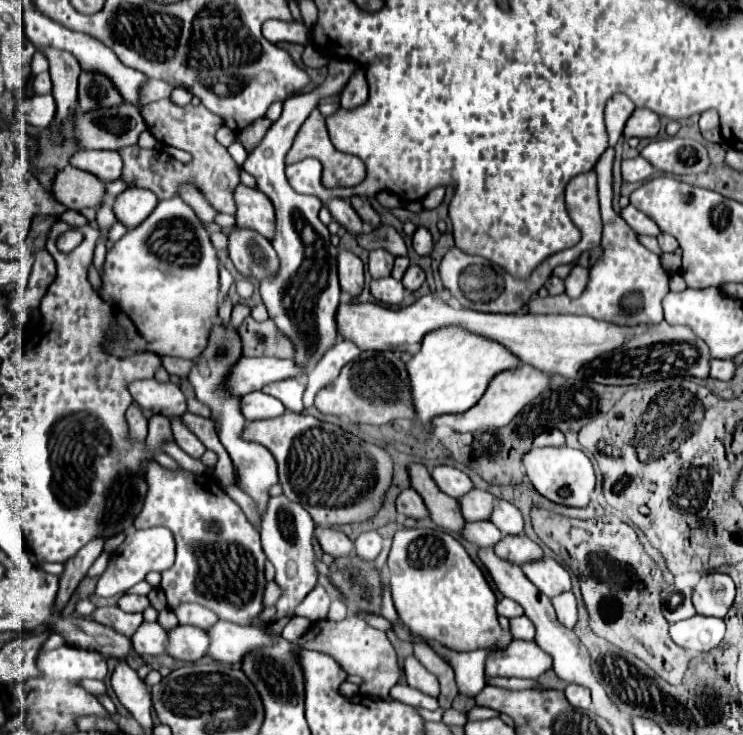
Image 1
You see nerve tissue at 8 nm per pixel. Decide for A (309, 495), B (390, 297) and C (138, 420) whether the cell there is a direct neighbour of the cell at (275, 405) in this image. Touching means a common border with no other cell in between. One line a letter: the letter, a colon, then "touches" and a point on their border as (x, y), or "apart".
A: touches (267, 419)
B: apart
C: apart

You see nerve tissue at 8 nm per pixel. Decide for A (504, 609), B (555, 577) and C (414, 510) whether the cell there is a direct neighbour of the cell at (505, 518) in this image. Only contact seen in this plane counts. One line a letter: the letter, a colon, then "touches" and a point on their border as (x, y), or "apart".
A: apart
B: apart
C: apart

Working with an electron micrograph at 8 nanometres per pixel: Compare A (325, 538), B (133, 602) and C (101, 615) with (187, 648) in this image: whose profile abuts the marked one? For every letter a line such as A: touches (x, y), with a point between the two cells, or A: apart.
A: apart
B: apart
C: apart

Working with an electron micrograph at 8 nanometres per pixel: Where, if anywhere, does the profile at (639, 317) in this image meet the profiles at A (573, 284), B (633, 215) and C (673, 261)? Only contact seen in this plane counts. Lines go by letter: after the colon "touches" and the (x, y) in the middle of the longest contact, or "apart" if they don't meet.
A: touches (584, 287)
B: touches (627, 224)
C: touches (662, 265)

